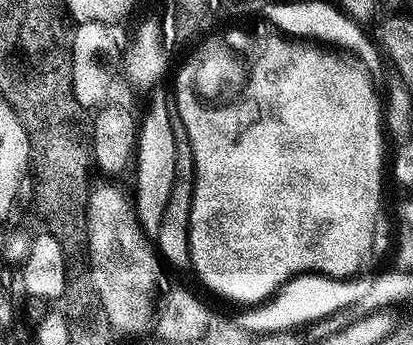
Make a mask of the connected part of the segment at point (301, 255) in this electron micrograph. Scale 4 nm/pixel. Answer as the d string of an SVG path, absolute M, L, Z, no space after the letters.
M276 35L277 37L269 37L263 47L263 55L252 58L251 65L253 70L248 70L245 84L240 86L238 95L234 101L229 101L226 105L204 105L203 102L197 98L197 93L188 85L187 82L181 81L177 85L177 92L175 98L177 101L177 111L183 125L187 131L187 139L190 141L191 155L194 157L194 167L191 172L193 176L193 198L190 205L190 223L189 223L189 264L192 271L197 272L197 277L210 289L213 293L218 293L221 297L226 297L229 301L238 301L241 307L256 306L258 303L264 302L266 299L272 298L274 294L281 288L281 286L301 274L321 274L327 277L336 278L352 278L354 275L360 274L361 269L365 265L365 260L370 260L371 248L371 215L382 215L377 210L377 172L383 171L387 168L387 161L385 161L385 141L387 142L387 133L383 128L383 105L377 102L377 93L374 82L370 80L370 75L361 67L360 64L354 63L352 60L346 59L344 56L338 55L336 52L330 51L325 47L318 47L313 43L302 43L297 39L290 39L285 35Z

